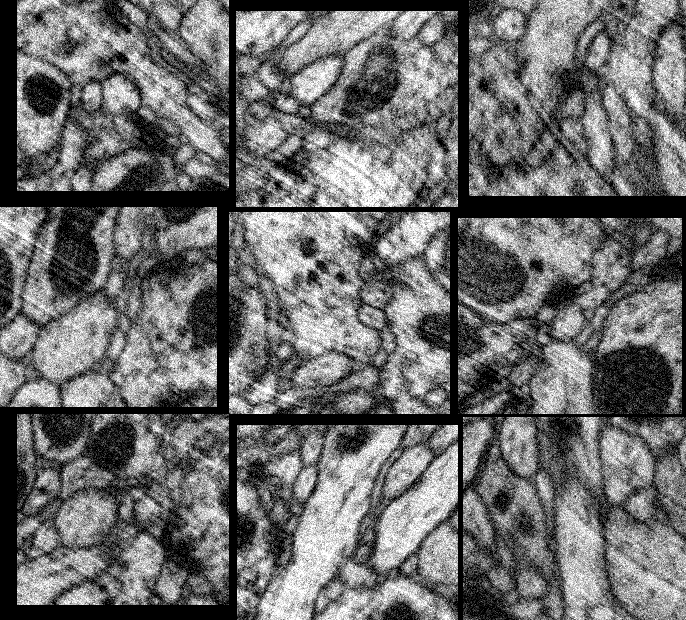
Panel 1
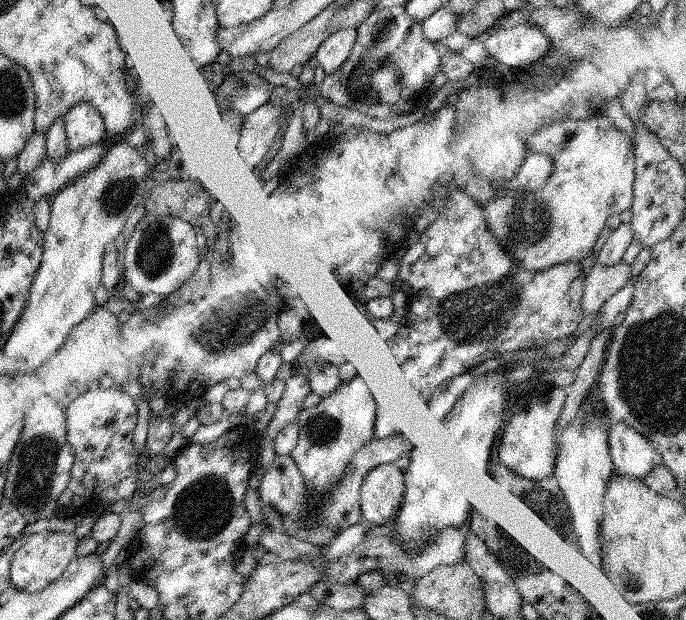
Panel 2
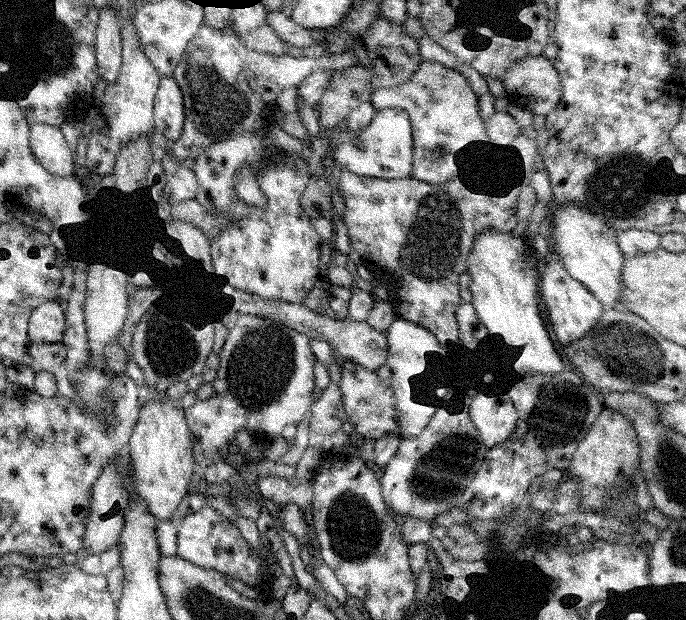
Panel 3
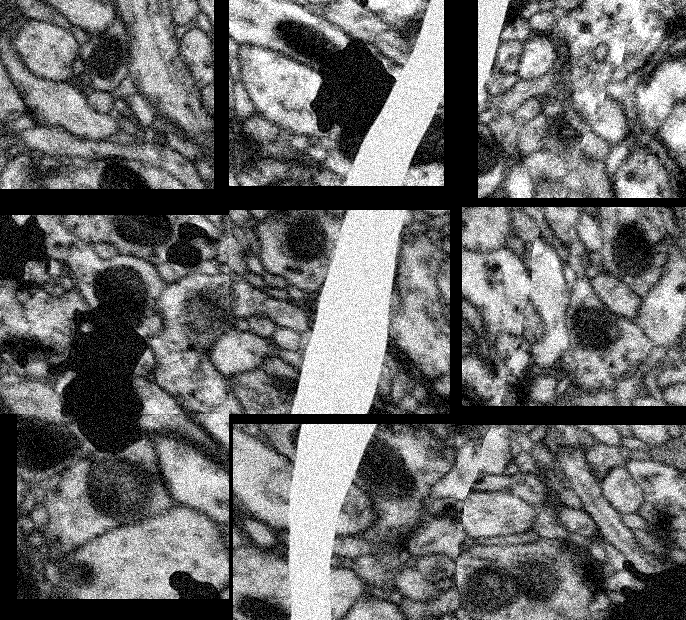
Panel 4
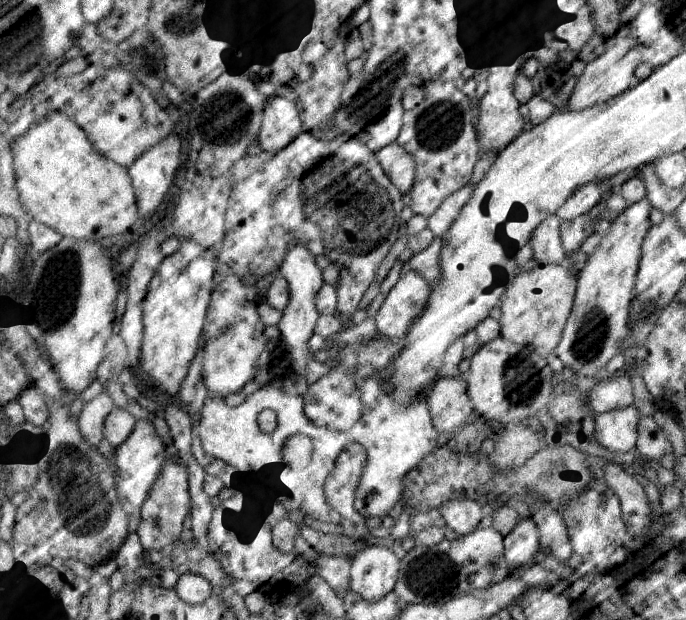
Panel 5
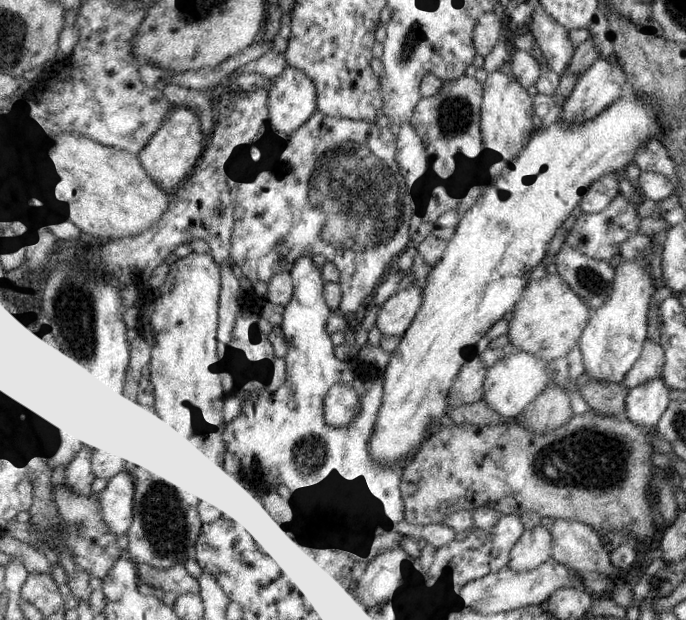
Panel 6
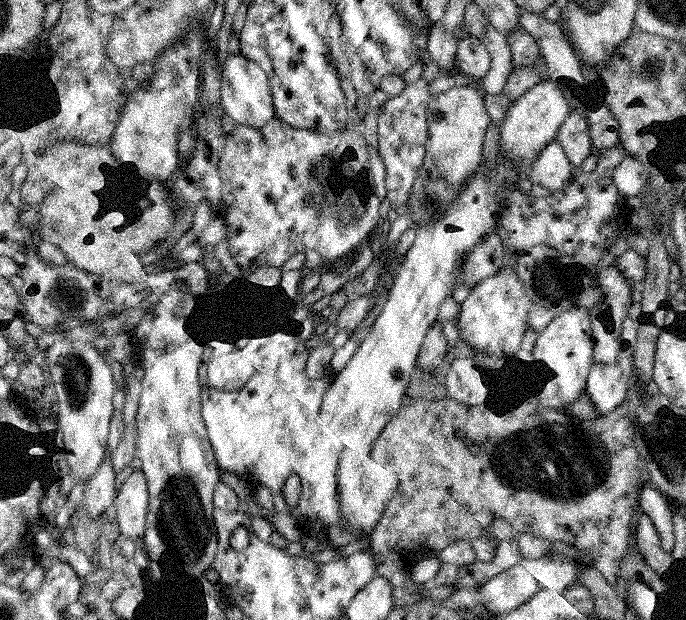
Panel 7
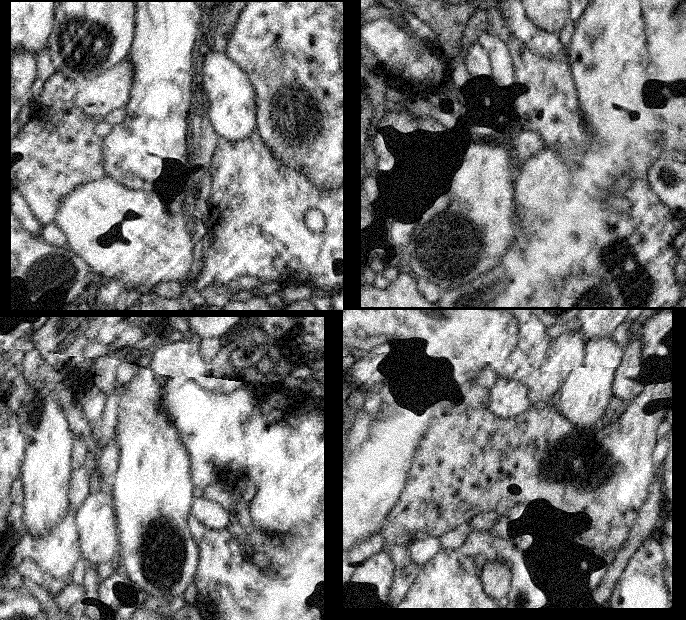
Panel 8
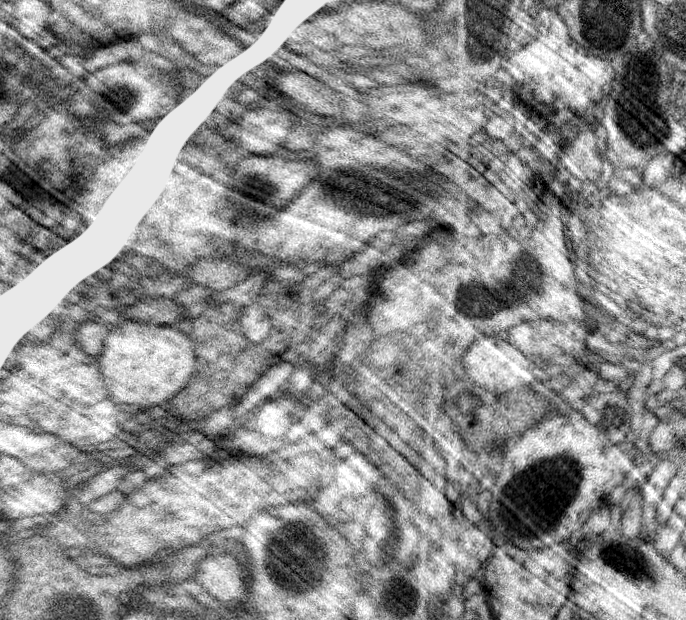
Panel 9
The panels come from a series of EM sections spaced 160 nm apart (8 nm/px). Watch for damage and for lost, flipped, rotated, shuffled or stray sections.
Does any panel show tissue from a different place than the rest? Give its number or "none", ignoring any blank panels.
9

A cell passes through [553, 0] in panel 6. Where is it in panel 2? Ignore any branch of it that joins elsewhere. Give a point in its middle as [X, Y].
[40, 557]

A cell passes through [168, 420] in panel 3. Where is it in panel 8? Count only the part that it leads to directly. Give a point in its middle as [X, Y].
[484, 344]

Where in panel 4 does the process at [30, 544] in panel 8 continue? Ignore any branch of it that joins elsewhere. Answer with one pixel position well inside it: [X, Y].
[411, 584]

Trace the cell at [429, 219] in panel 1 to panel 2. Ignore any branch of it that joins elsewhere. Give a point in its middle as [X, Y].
[497, 158]

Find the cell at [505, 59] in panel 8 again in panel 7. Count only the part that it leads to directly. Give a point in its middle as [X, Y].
[498, 47]

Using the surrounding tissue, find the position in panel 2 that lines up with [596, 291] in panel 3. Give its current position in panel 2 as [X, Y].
[568, 456]

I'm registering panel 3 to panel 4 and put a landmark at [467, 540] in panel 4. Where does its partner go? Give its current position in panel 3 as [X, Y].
[491, 95]

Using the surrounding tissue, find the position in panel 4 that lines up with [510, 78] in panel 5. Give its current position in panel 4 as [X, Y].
[91, 116]

